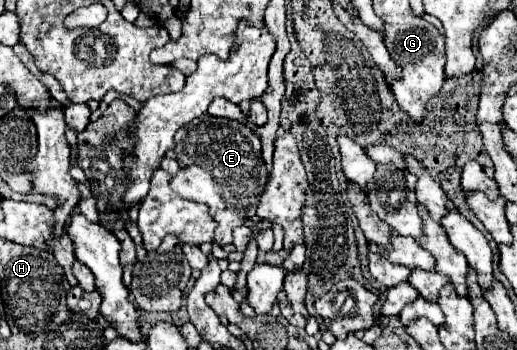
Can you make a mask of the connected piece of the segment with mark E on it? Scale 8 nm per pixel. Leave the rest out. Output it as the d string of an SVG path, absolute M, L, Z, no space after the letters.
M202 114L184 124L176 132L174 142L180 170L170 180L170 188L180 198L204 202L210 208L212 218L218 222L214 242L220 246L230 244L232 230L256 214L258 200L268 184L260 138L244 122Z

